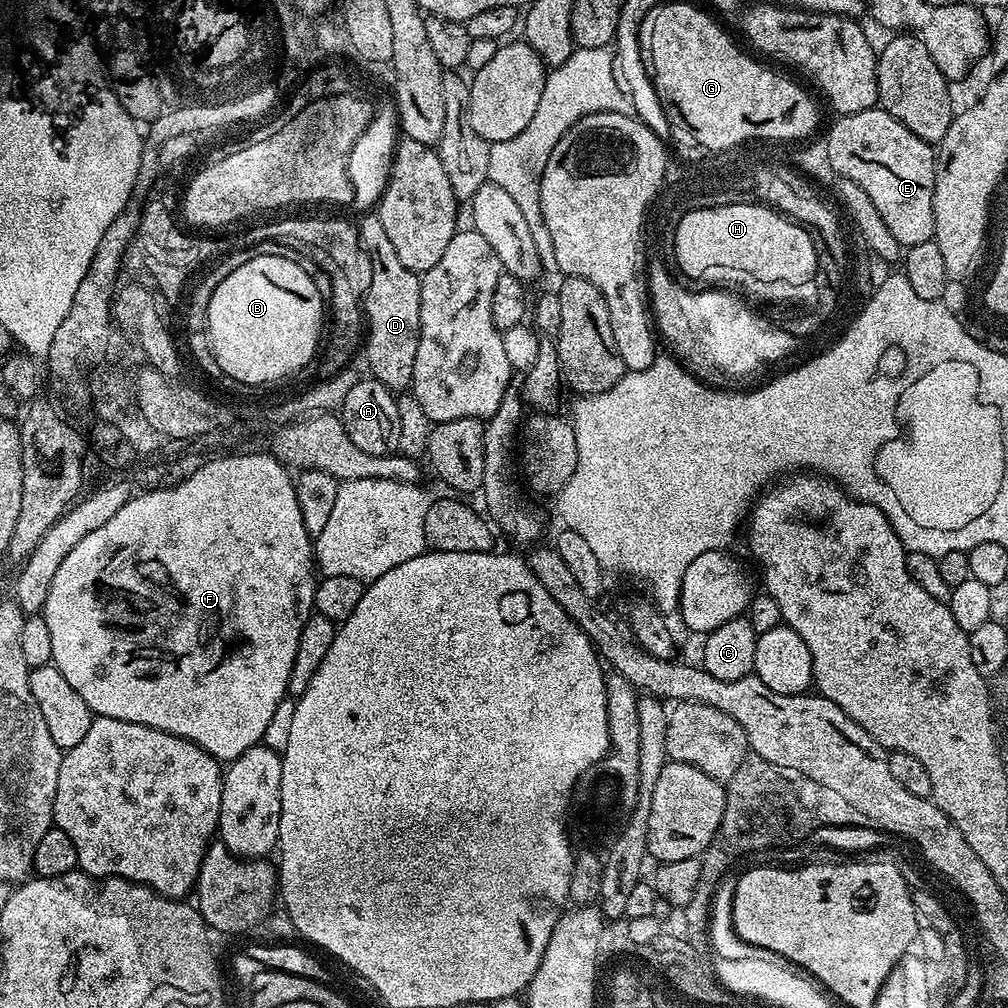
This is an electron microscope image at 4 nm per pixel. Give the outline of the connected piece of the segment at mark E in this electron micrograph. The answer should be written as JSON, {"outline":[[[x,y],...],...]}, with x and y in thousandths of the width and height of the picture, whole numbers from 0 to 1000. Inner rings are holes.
{"outline":[[[870,105],[863,109],[855,109],[851,113],[833,115],[830,123],[821,131],[821,163],[829,170],[830,176],[838,175],[843,181],[851,181],[859,192],[863,192],[863,200],[867,200],[871,212],[875,212],[875,220],[883,227],[883,232],[891,236],[898,247],[906,246],[911,240],[926,237],[927,228],[927,177],[929,176],[929,153],[926,144],[921,143],[911,133],[903,133],[891,117],[879,113]]]}

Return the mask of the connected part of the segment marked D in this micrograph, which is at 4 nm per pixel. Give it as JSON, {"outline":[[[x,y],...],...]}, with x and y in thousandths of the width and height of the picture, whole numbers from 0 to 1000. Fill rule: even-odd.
{"outline":[[[361,212],[357,215],[358,248],[366,256],[369,271],[367,286],[359,298],[363,314],[363,340],[359,350],[365,356],[368,376],[390,387],[401,387],[409,380],[411,355],[417,338],[417,274],[399,264],[376,213]]]}

